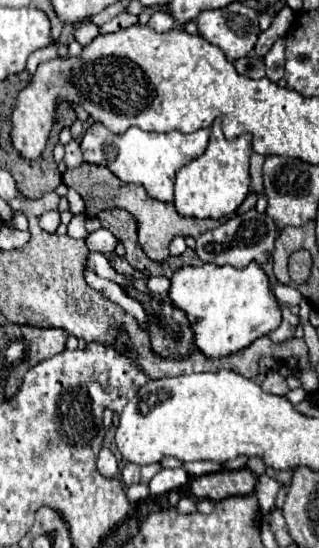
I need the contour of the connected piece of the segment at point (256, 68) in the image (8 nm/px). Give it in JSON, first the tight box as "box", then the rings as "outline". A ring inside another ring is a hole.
{"box":[234,57,264,79],"outline":[[[242,57],[234,61],[236,73],[250,77],[250,79],[262,79],[264,77],[264,63],[258,57]]]}

